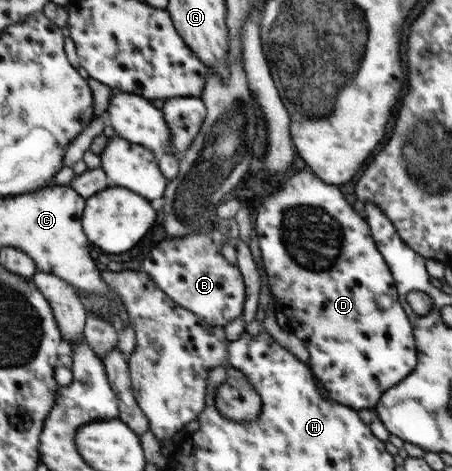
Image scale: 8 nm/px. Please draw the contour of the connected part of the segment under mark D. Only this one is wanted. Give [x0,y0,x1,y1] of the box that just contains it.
[254,167,417,411]

